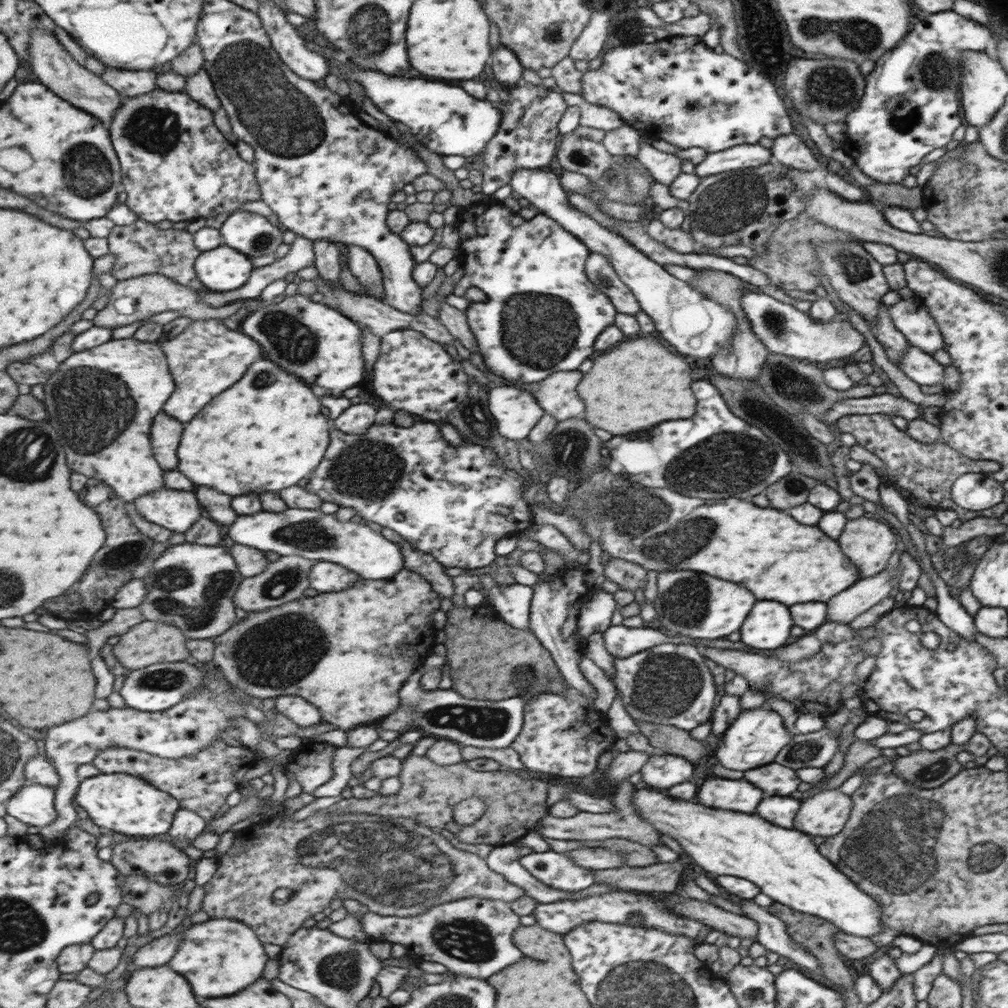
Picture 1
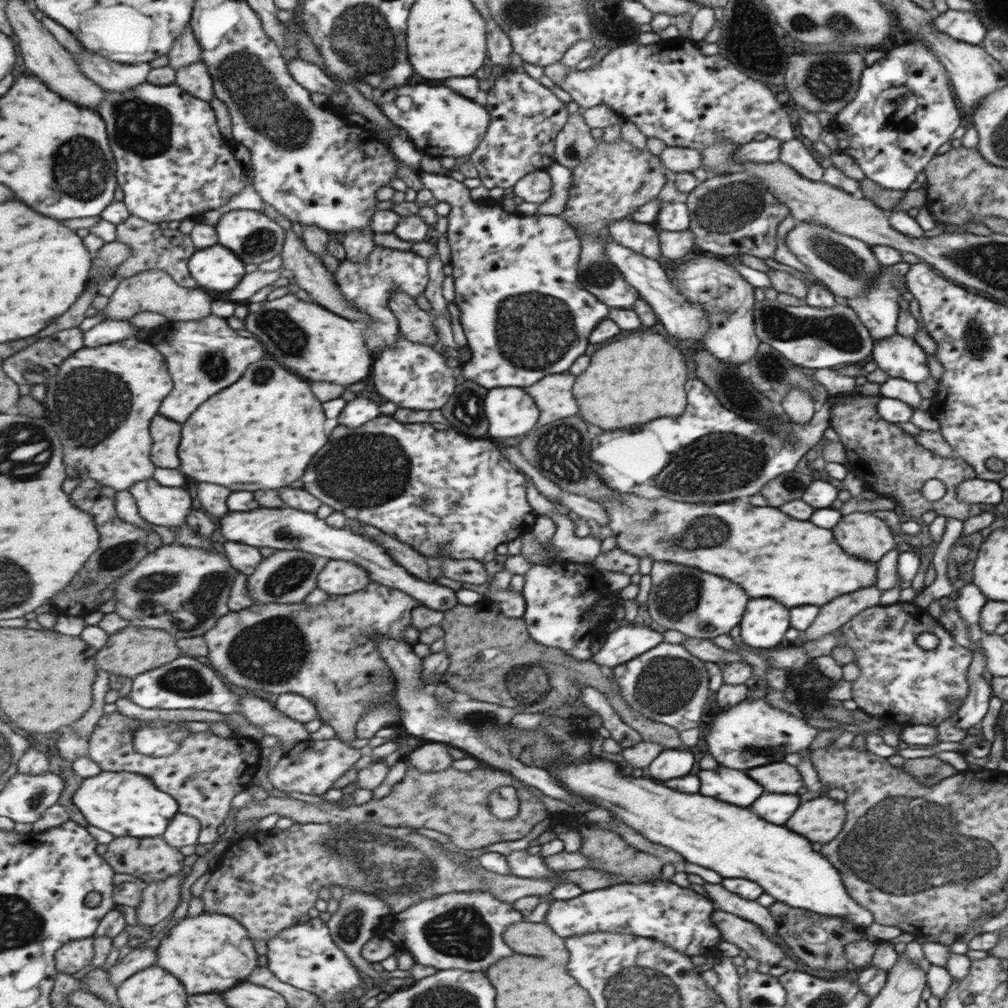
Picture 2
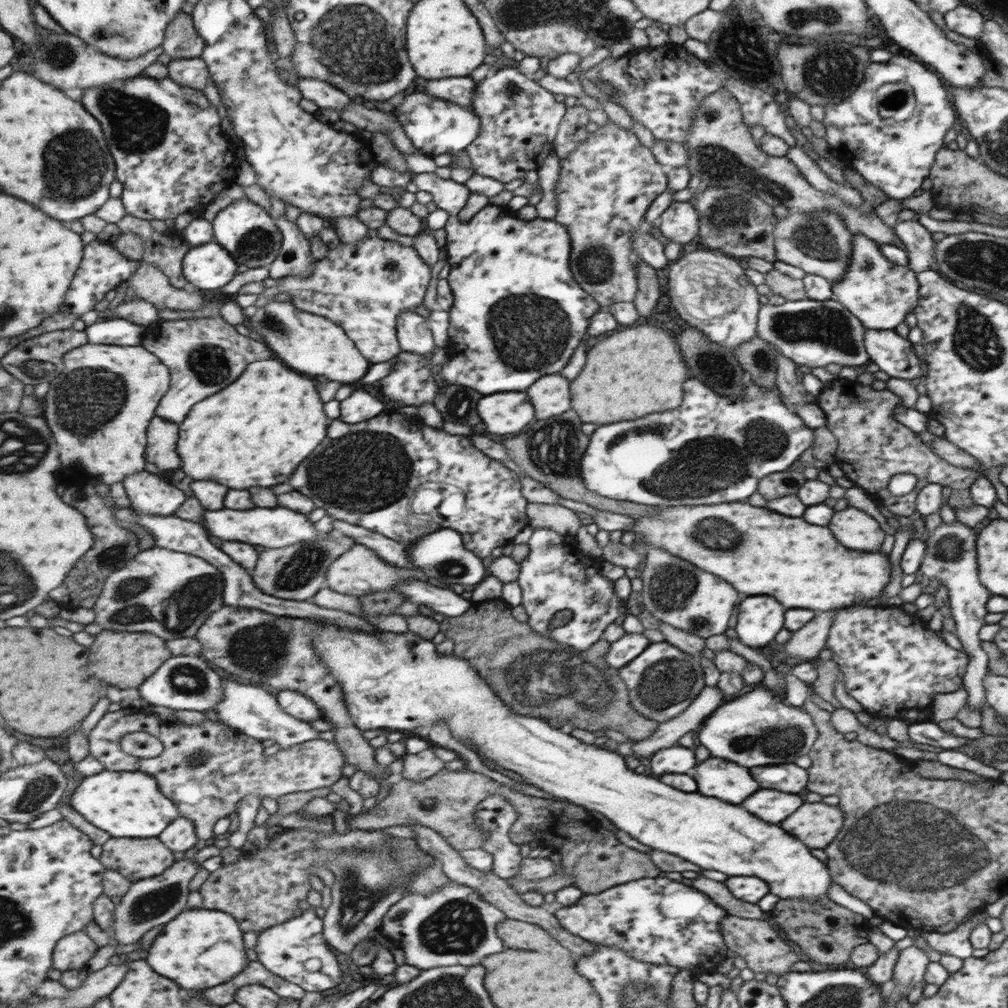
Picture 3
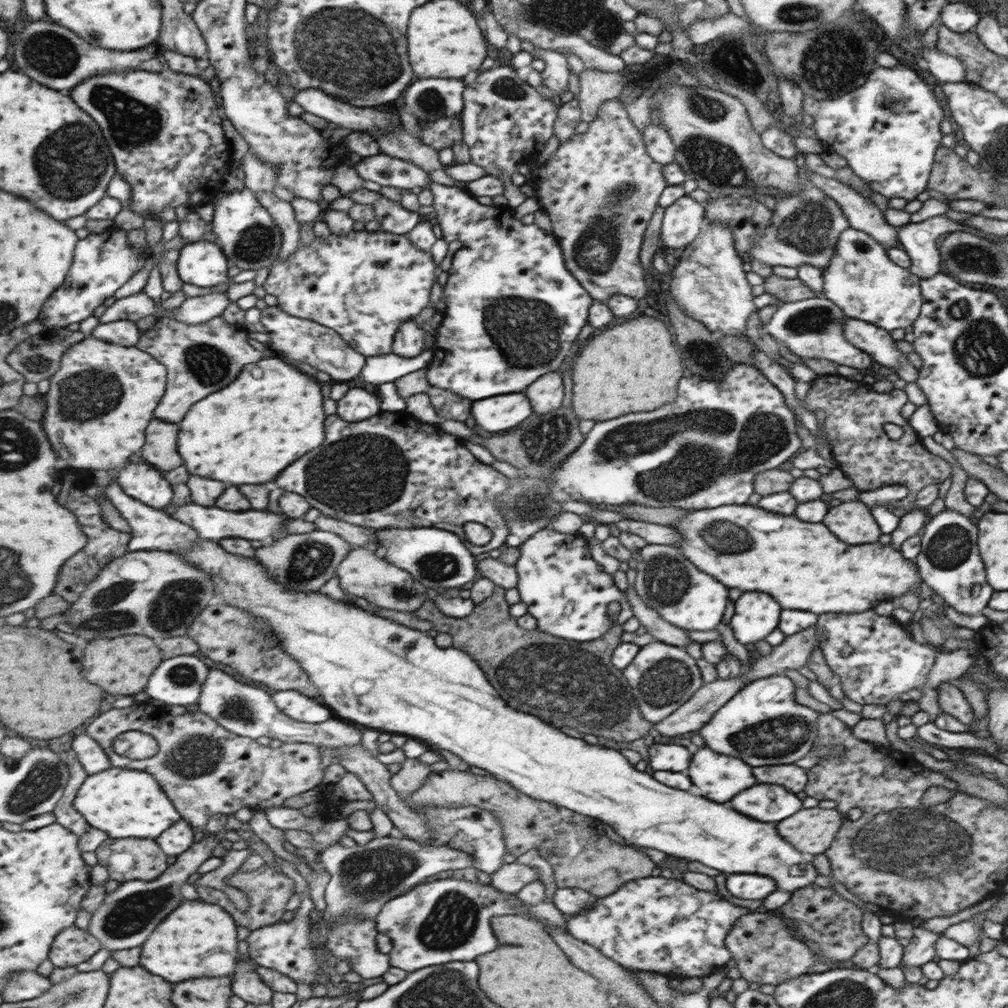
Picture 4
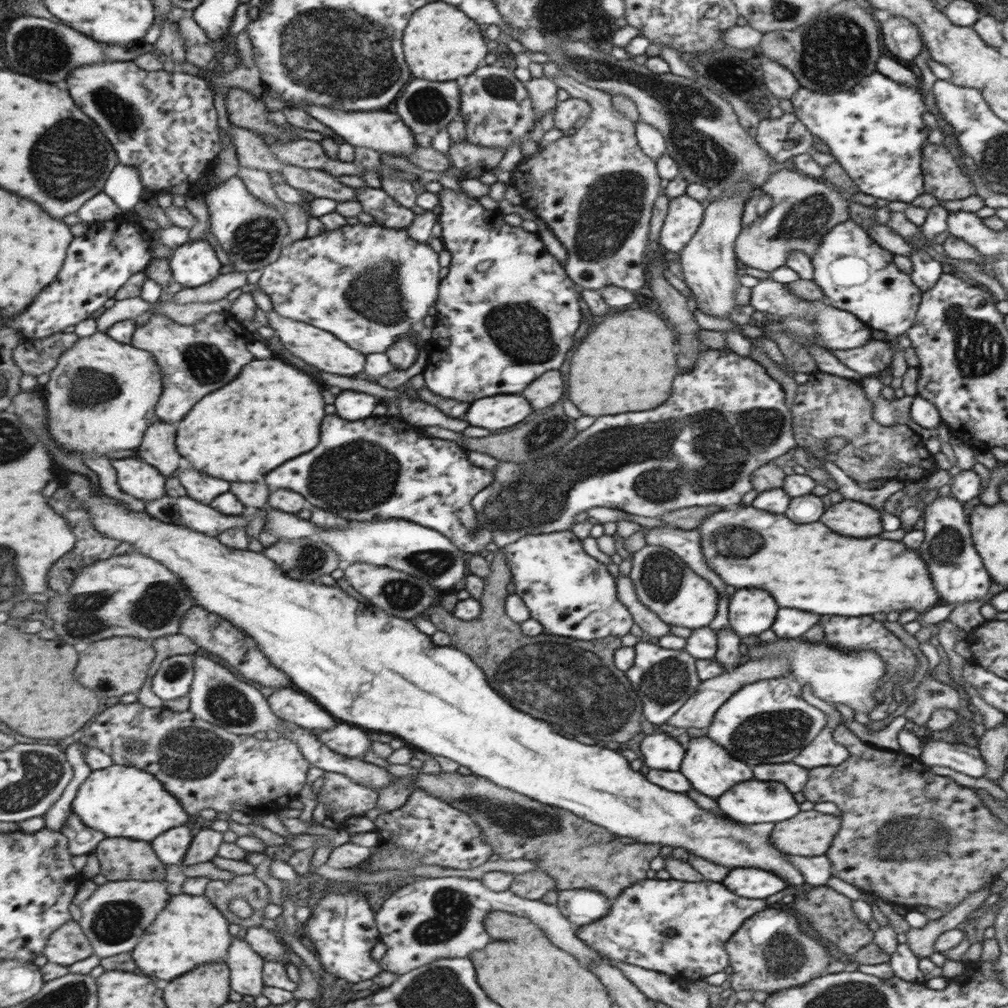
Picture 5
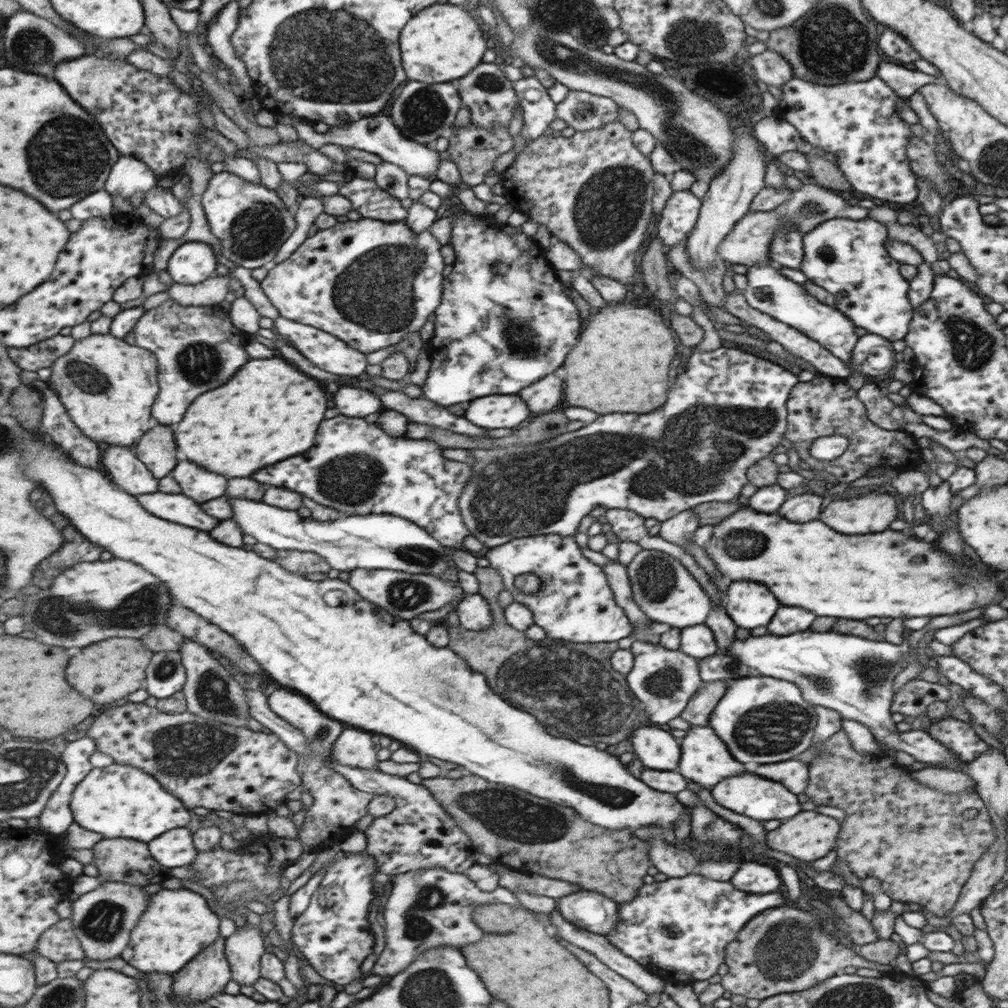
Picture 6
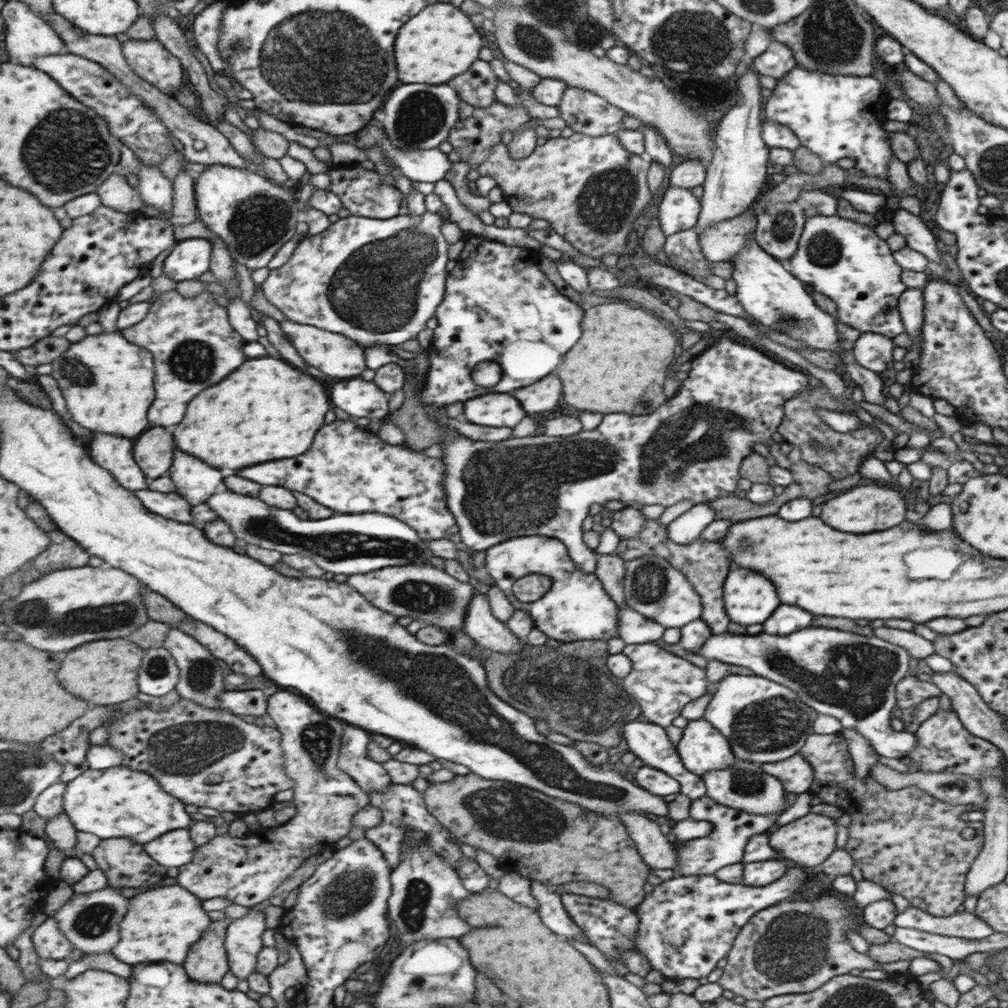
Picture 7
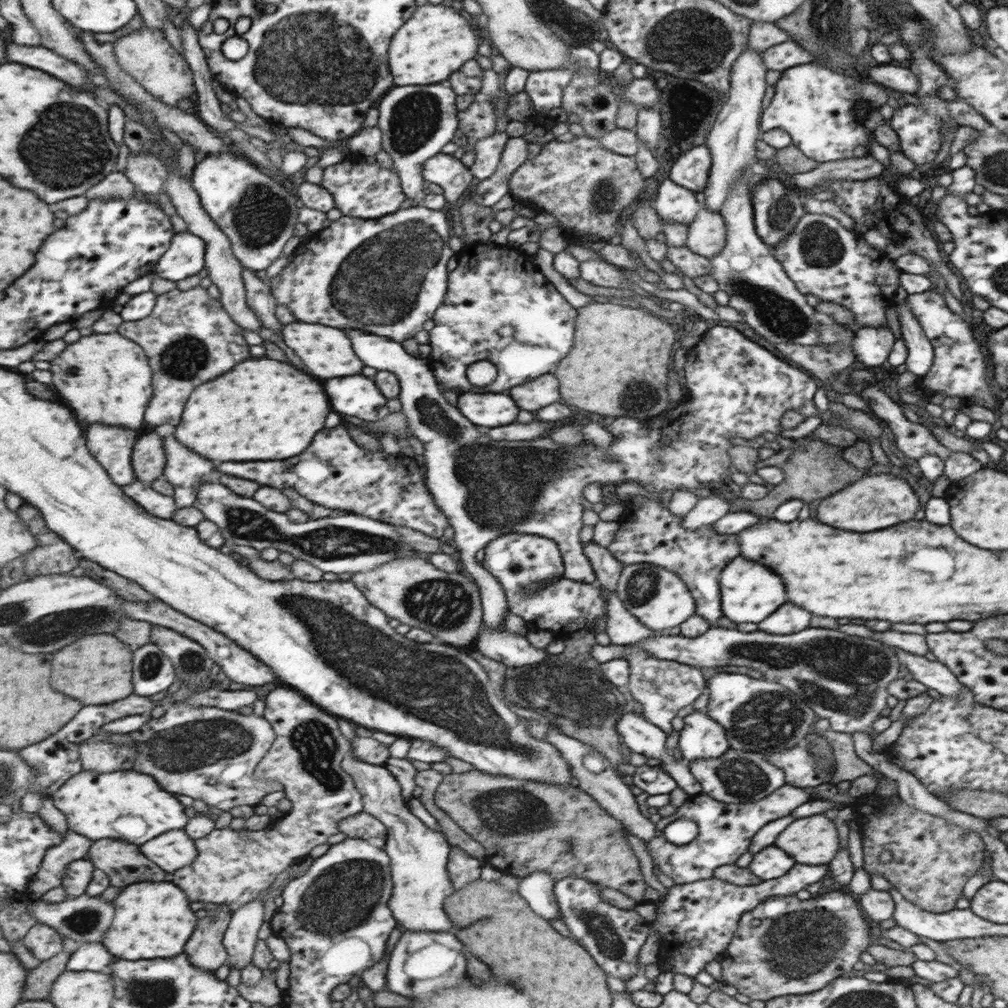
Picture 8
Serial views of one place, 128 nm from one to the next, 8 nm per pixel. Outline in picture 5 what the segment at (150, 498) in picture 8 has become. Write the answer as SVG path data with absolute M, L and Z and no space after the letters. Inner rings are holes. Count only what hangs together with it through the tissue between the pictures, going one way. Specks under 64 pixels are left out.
M168 495L158 500L148 501L147 508L150 515L154 515L162 522L184 524L188 528L194 528L212 536L220 536L224 530L230 530L230 528L248 526L244 516L222 514L220 510L206 506L190 496L176 498Z

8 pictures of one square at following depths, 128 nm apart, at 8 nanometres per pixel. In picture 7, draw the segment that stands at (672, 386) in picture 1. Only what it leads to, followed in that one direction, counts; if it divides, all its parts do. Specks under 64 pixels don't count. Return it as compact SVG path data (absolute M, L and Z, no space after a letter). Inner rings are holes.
M629 302L589 307L584 314L584 338L556 374L564 382L566 404L602 414L652 414L668 400L664 380L677 350L674 346L674 334L660 320L641 308L632 308Z

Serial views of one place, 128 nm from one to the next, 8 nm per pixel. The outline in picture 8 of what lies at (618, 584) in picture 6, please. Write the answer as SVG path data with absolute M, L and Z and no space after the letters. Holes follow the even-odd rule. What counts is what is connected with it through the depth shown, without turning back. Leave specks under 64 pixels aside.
M592 542L584 544L584 551L587 558L595 569L597 584L610 592L617 592L618 582L623 567L620 562L607 550Z

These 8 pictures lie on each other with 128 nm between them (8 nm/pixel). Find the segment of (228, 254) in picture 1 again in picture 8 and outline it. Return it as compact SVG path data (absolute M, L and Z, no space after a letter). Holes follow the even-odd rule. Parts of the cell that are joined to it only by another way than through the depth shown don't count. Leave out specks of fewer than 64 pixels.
M188 230L177 233L170 250L160 259L156 273L179 283L206 268L206 241Z

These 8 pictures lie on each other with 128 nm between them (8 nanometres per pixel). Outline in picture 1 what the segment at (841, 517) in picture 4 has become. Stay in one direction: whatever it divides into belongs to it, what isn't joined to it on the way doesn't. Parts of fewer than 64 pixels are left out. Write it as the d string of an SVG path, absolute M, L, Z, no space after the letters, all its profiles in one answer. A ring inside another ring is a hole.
M872 518L847 520L840 538L844 554L860 571L860 579L882 573L892 553L896 550L896 536L892 530Z

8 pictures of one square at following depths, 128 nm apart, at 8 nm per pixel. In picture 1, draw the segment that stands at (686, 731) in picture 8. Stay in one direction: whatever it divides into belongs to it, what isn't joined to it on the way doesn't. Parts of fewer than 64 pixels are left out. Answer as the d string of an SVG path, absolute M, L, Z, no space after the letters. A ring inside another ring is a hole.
M707 778L698 790L698 800L704 806L716 806L722 810L738 810L752 814L762 800L762 790L746 780ZM704 798L704 800L702 800Z

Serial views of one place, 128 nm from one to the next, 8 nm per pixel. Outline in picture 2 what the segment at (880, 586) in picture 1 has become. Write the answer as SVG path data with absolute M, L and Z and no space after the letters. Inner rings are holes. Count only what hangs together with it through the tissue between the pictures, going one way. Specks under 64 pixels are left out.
M876 585L856 591L860 594L848 594L844 598L836 598L836 602L828 602L828 606L820 608L816 620L800 632L800 644L824 638L826 634L838 630L861 610L879 605L882 593Z

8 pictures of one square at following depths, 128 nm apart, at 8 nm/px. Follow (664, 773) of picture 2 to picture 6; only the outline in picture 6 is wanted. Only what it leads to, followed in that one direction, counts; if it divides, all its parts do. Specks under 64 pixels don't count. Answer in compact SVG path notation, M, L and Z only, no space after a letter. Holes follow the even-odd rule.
M638 727L632 733L631 746L646 769L676 771L682 761L682 745L670 731L657 727Z

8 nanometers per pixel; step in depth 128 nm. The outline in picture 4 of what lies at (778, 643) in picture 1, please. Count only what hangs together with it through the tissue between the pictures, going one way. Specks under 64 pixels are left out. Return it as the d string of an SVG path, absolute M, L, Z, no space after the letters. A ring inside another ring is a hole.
M742 594L732 616L734 636L742 645L764 640L780 620L780 606L768 594Z

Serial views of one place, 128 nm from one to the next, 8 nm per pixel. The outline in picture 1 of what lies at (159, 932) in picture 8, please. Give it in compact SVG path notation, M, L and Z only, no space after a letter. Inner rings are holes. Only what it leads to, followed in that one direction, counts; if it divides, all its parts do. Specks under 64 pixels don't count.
M211 918L183 932L182 946L169 965L192 982L198 996L220 998L248 990L264 976L268 960L270 956L255 927L238 919Z

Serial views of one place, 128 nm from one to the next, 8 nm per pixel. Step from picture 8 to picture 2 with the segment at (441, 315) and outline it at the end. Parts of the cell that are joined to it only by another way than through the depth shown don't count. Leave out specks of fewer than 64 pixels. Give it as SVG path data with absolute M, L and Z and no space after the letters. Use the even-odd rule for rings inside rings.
M419 171L417 176L420 177L422 186L424 189L432 191L433 197L438 200L438 202L448 202L450 204L450 212L447 215L448 227L447 227L447 238L451 250L451 265L452 274L455 284L455 299L454 303L460 308L460 324L465 332L467 338L467 346L470 348L472 357L467 362L461 363L461 378L465 380L472 380L488 390L492 388L506 388L506 386L518 386L518 388L524 388L524 386L530 386L531 384L536 384L539 380L546 377L546 374L558 374L558 372L566 372L574 360L578 356L582 356L586 352L586 346L588 346L588 336L593 332L588 332L592 328L596 328L604 320L604 318L609 317L610 307L607 303L604 303L601 299L596 298L593 294L590 294L579 281L577 275L577 264L580 258L581 251L581 240L577 234L575 228L570 226L570 223L565 220L562 216L552 216L552 215L532 215L526 216L524 218L518 218L518 216L512 216L508 212L504 212L500 206L488 206L484 204L478 204L470 198L470 189L468 189L464 183L454 180L454 178L448 175L439 174L428 174L428 172ZM548 298L554 298L556 302L562 302L558 306L542 306L540 302L552 302Z

